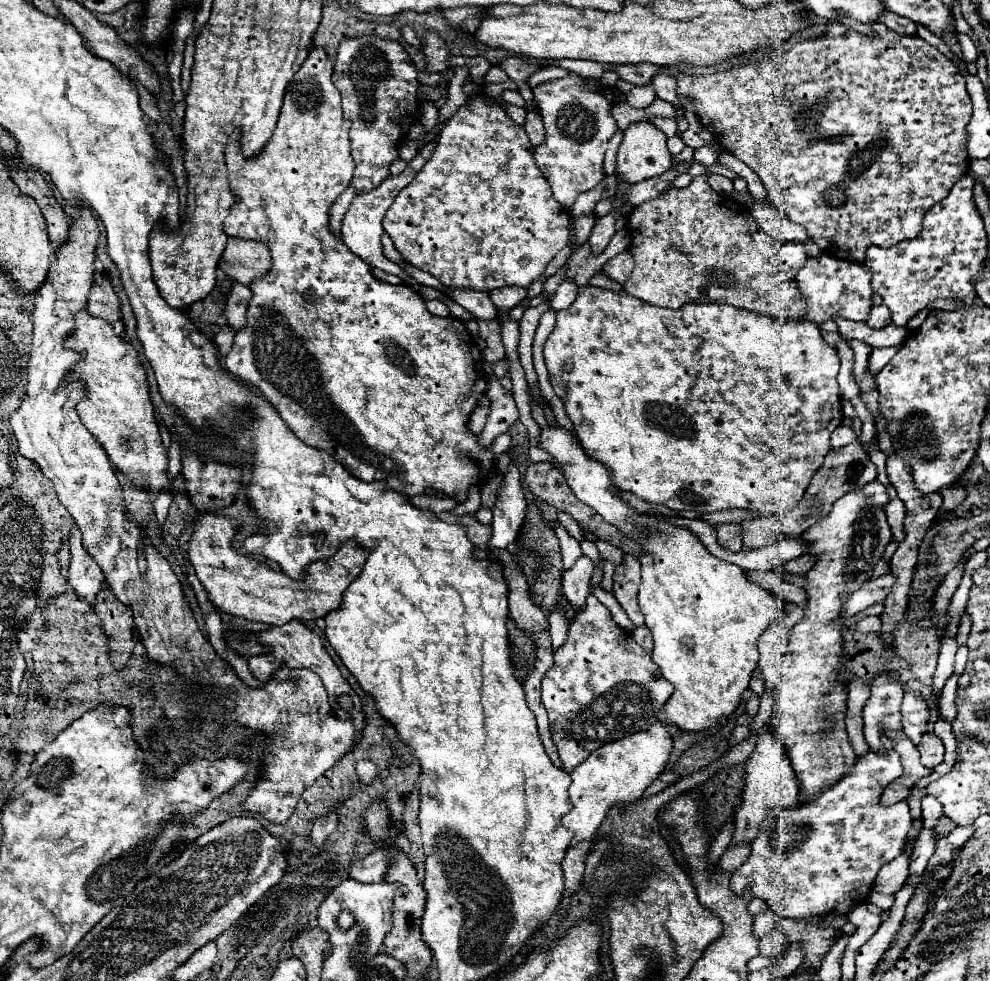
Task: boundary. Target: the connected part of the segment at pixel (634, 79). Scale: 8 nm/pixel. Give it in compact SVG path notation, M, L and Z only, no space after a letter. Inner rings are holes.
M639 63L639 65L605 65L605 69L611 69L619 73L623 81L629 81L633 85L645 85L649 83L663 67L653 63Z

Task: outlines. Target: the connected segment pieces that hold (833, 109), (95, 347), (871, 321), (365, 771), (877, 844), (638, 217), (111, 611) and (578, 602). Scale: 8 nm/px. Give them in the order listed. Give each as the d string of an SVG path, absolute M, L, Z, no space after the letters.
M839 21L829 25L827 35L813 39L813 41L799 41L781 57L761 57L755 63L747 63L735 67L731 71L713 73L713 75L677 75L677 93L683 99L687 111L693 111L707 131L715 137L715 141L743 161L751 171L755 171L761 183L767 189L769 201L783 211L793 223L799 223L807 229L807 235L817 243L823 253L831 253L835 257L845 257L849 261L861 263L865 259L865 251L871 245L891 247L899 241L915 239L923 231L923 217L925 213L945 199L951 187L969 171L969 157L967 157L967 123L973 113L971 97L965 87L965 77L961 75L959 67L947 59L939 49L931 47L921 37L903 37L895 31L887 29L885 25L875 25L877 35L863 35Z
M87 311L75 313L75 329L63 345L83 355L83 359L67 375L67 381L85 383L85 397L75 407L77 415L83 419L83 425L93 437L97 437L109 459L125 473L125 477L137 485L143 485L143 489L153 497L159 495L163 487L169 487L165 473L167 455L155 423L147 375L137 359L137 351L129 341L123 341L113 331L111 323L91 317Z
M879 305L879 307L873 307L871 309L871 317L867 319L867 325L869 327L881 329L881 327L885 327L889 323L891 323L891 311L885 305Z
M359 761L357 763L357 775L359 775L361 783L371 783L377 775L375 765L371 765L371 761Z
M885 743L881 755L877 755L873 749L867 749L867 753L855 761L853 769L841 781L823 791L811 803L799 803L795 807L799 809L799 817L793 817L793 821L785 819L785 825L781 825L781 839L779 805L773 807L767 813L767 819L761 823L761 829L751 843L751 855L747 859L747 885L753 897L763 899L779 917L791 919L849 915L855 905L865 903L879 869L901 855L907 831L913 825L907 803L895 803L891 807L879 805L883 789L901 775L903 767L899 753L891 747L891 743Z
M699 175L691 181L689 187L685 189L667 189L667 193L659 195L657 199L651 199L639 207L633 209L633 213L629 215L629 221L627 221L627 231L629 231L629 237L631 237L631 245L629 245L629 253L633 255L633 261L635 261L635 269L631 273L631 277L623 283L623 289L627 293L631 293L633 297L645 301L645 303L651 303L651 305L659 305L659 307L669 307L669 309L681 309L683 305L687 303L727 303L727 305L733 305L737 309L747 309L751 313L759 313L759 315L769 315L769 317L777 317L777 319L785 319L785 317L791 317L791 319L803 319L803 309L807 309L803 305L803 299L799 297L799 289L795 289L795 273L805 265L807 261L807 253L803 249L803 245L787 245L783 241L775 241L771 239L767 233L761 231L761 227L757 225L757 221L753 219L753 215L749 213L749 209L741 209L743 205L739 205L737 201L729 199L729 197L723 197L719 193L715 193L709 183L707 183L707 175Z
M111 589L99 591L99 597L93 609L103 623L103 633L109 639L107 647L111 655L111 665L115 669L123 669L135 649L131 609L127 609L119 599L115 599Z
M581 555L571 569L563 571L563 593L569 603L573 603L575 611L583 607L585 597L589 595L589 579L593 573L593 561Z

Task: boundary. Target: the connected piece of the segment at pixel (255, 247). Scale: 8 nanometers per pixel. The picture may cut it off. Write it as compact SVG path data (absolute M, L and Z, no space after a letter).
M229 239L219 269L225 275L235 277L235 281L249 285L253 279L261 279L271 269L271 253L263 243Z

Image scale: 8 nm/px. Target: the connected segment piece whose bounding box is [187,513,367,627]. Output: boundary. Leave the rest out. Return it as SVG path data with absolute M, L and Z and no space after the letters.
M203 513L195 519L187 553L195 575L207 591L209 601L219 611L243 617L247 621L281 627L291 619L311 621L325 617L327 613L341 607L343 591L349 587L351 581L359 577L367 561L367 549L349 539L341 543L339 551L333 557L307 565L305 577L293 581L283 571L273 571L265 563L241 555L233 545L233 537L239 527L241 523L237 519L217 513Z

